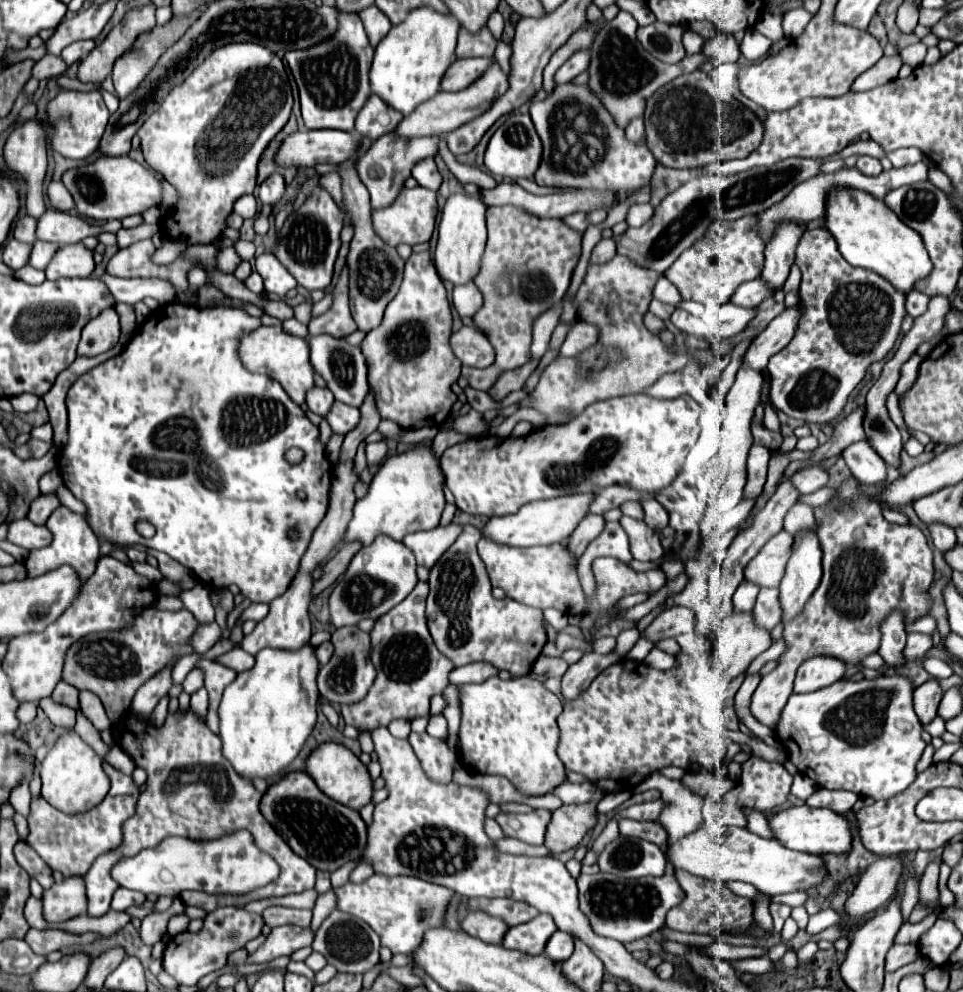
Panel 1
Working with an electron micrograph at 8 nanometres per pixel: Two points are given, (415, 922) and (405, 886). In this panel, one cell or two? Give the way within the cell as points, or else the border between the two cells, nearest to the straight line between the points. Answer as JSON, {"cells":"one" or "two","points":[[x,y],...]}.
{"cells":"one","points":[[415,896]]}

